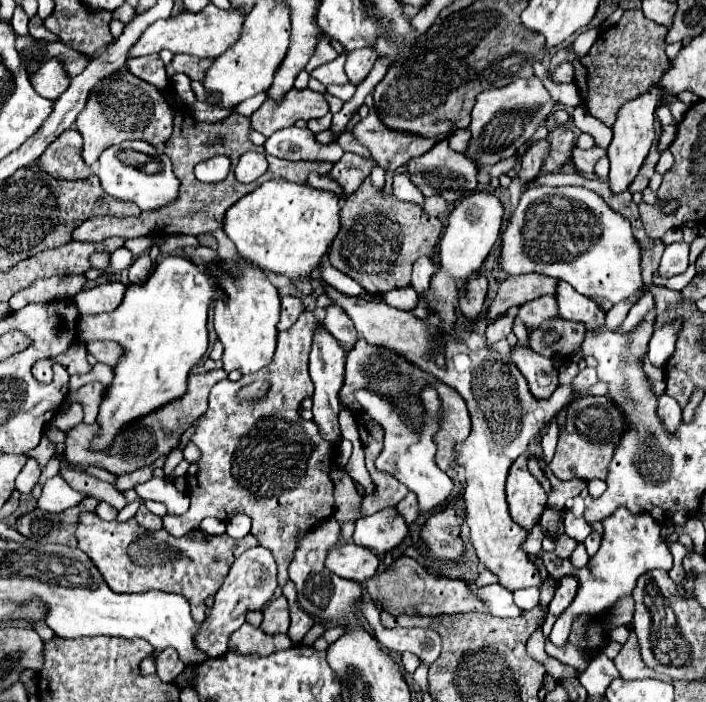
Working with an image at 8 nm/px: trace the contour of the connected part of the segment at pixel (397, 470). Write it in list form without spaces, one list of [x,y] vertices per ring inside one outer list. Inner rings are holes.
[[[426,388],[422,392],[422,402],[426,406],[426,418],[424,418],[424,426],[420,428],[420,432],[414,432],[410,426],[404,424],[404,420],[400,418],[400,414],[390,406],[390,402],[380,396],[380,394],[374,394],[374,392],[368,392],[368,390],[358,390],[356,392],[356,398],[358,402],[362,404],[362,408],[378,422],[382,424],[384,428],[384,450],[382,454],[378,456],[376,464],[382,472],[388,472],[392,474],[394,478],[398,478],[408,490],[412,490],[418,498],[418,508],[426,512],[438,508],[440,504],[446,502],[446,498],[450,496],[452,488],[454,488],[454,482],[448,478],[448,474],[443,472],[436,466],[434,462],[434,454],[436,454],[436,444],[432,440],[432,436],[438,432],[438,424],[440,424],[440,418],[438,418],[438,410],[440,410],[440,400],[438,400],[438,394],[432,390],[432,388]]]

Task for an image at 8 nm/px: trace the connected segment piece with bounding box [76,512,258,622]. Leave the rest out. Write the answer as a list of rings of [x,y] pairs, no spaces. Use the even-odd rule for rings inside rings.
[[[84,512],[78,524],[78,548],[92,558],[92,562],[102,572],[106,584],[114,592],[144,592],[144,590],[162,590],[182,594],[192,608],[196,622],[202,622],[206,616],[204,600],[214,596],[222,586],[232,562],[246,552],[248,548],[258,546],[256,536],[246,534],[240,540],[230,538],[228,534],[208,536],[200,528],[192,530],[186,536],[174,538],[166,530],[150,532],[138,526],[134,518],[126,524],[116,520],[106,522],[94,512]]]

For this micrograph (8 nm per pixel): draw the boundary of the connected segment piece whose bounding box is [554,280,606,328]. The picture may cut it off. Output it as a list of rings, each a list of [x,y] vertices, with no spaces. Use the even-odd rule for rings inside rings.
[[[558,282],[554,298],[562,318],[584,322],[586,328],[598,328],[604,324],[606,314],[590,298],[574,292],[574,288],[567,282]]]

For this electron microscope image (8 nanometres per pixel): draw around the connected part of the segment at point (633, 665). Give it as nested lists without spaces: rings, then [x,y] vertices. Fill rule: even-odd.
[[[630,630],[630,638],[622,646],[618,656],[614,658],[614,664],[616,664],[616,668],[618,668],[618,672],[620,672],[620,676],[624,680],[661,677],[661,674],[646,668],[646,664],[642,664],[642,656],[640,656],[640,648],[638,648],[638,638],[634,636],[634,630]]]

